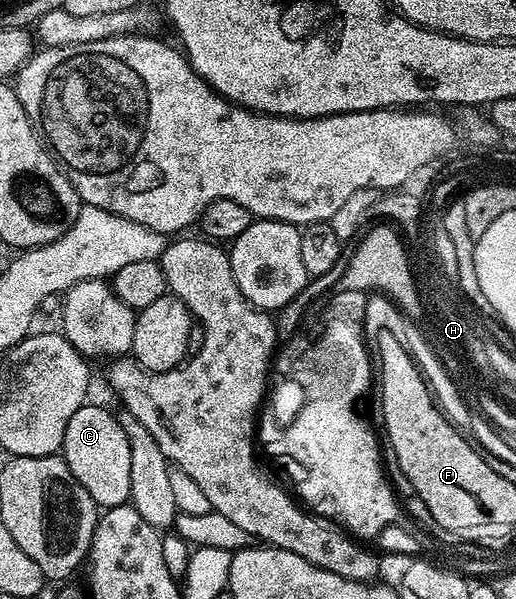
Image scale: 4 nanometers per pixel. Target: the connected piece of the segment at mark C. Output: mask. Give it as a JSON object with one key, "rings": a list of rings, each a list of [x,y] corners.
{"rings":[[[84,405],[79,408],[67,423],[60,450],[75,481],[79,481],[79,485],[83,485],[87,493],[91,493],[98,508],[108,509],[130,502],[131,445],[127,441],[127,433],[123,433],[120,418],[116,414],[112,415],[105,407]]]}

